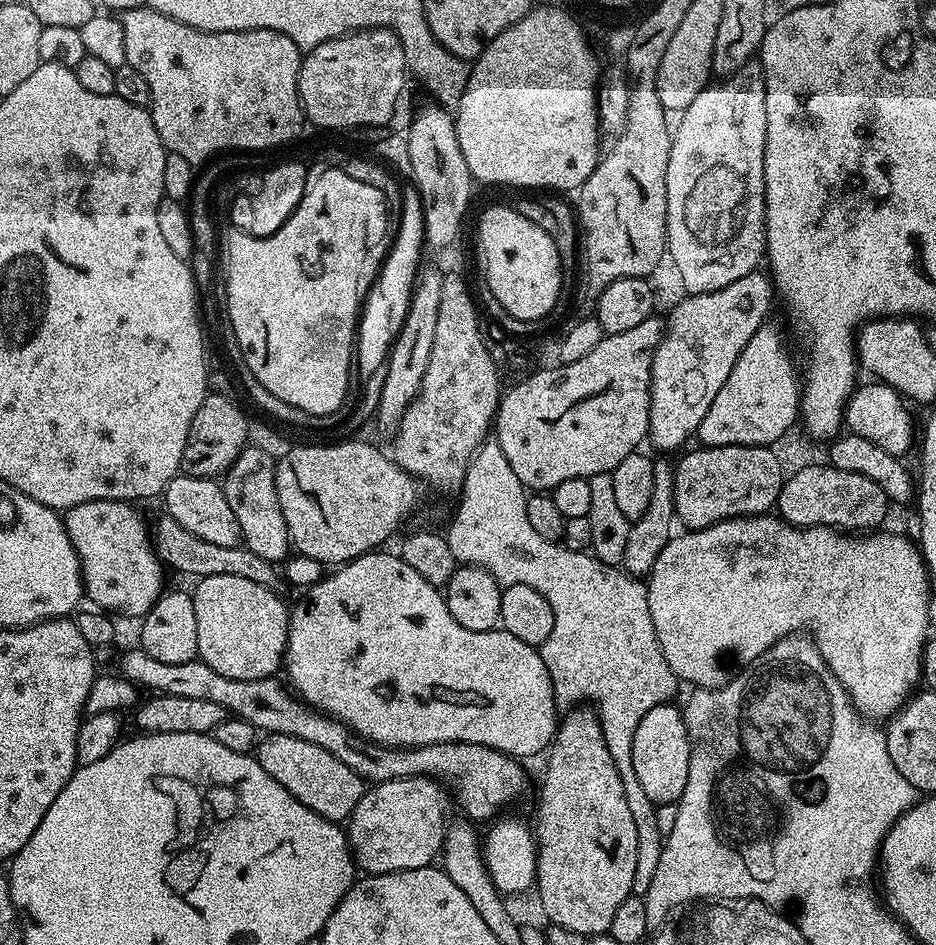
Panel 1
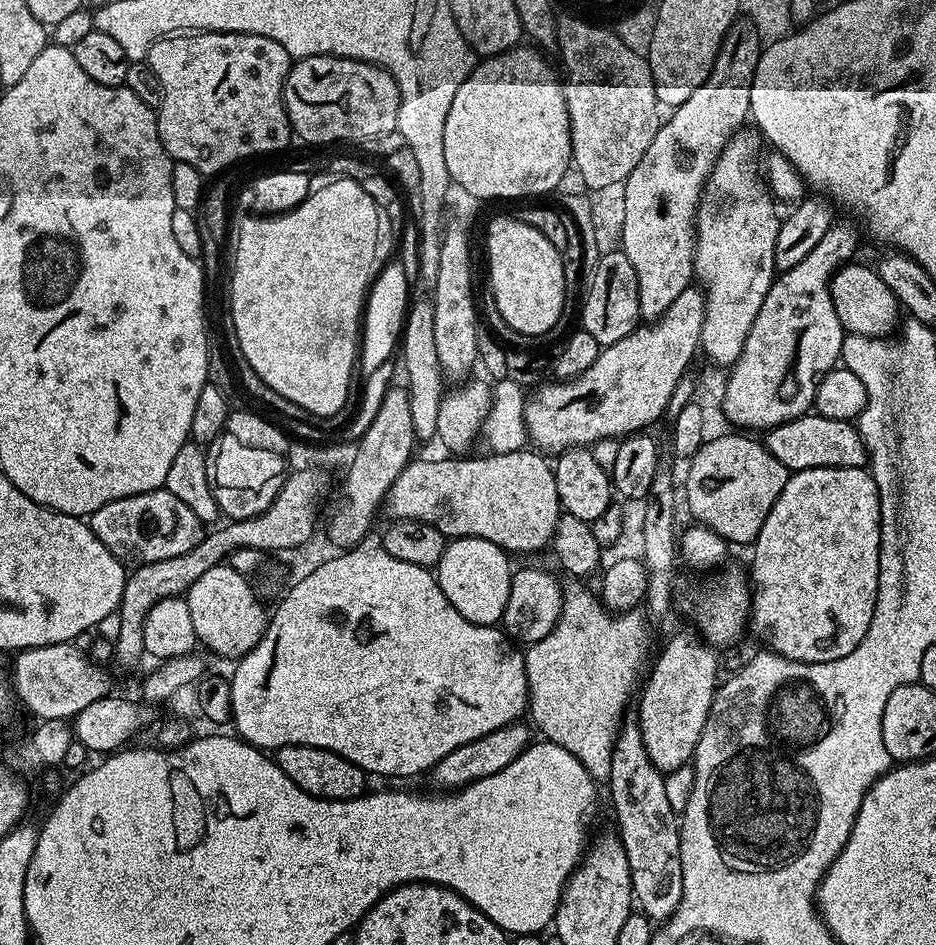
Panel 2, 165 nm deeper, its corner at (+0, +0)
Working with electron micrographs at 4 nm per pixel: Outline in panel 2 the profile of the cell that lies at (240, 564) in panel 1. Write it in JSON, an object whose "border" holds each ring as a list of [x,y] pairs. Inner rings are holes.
{"border":[[[165,487],[156,488],[146,494],[106,502],[106,506],[94,510],[91,516],[87,517],[86,523],[106,546],[106,550],[113,552],[121,562],[132,566],[162,562],[162,558],[175,558],[178,554],[186,554],[186,550],[194,550],[194,546],[198,546],[198,542],[206,535],[205,525],[201,524],[198,514],[194,514],[194,510],[190,510],[190,506],[182,502],[182,498],[174,498],[174,494],[170,494]]]}

